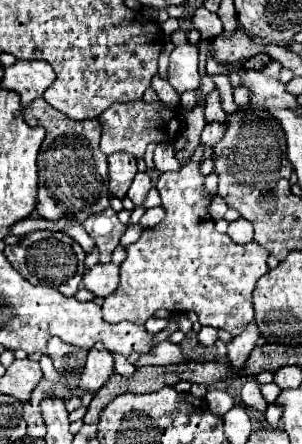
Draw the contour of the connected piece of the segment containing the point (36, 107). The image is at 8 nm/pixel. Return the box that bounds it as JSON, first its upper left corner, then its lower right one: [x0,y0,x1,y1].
[23,98,110,222]

